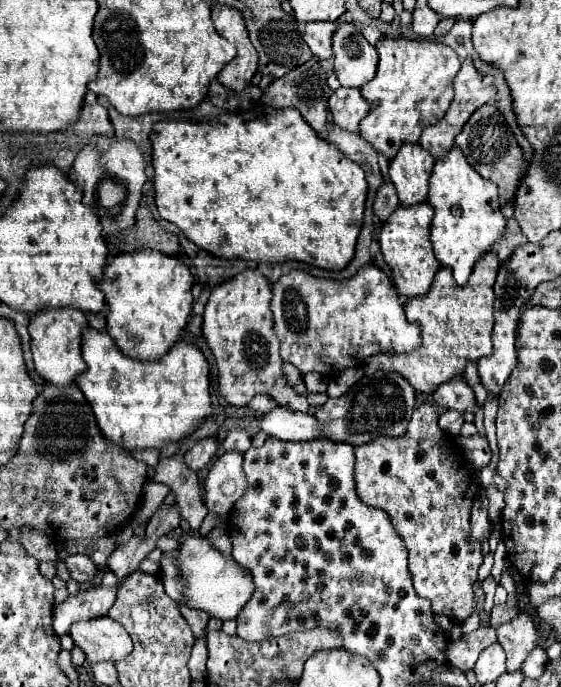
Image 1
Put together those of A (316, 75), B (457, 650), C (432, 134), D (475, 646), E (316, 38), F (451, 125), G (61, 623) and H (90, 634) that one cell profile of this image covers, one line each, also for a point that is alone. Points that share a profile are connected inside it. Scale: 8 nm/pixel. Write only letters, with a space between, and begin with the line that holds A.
A
B D
C F
E
G
H

